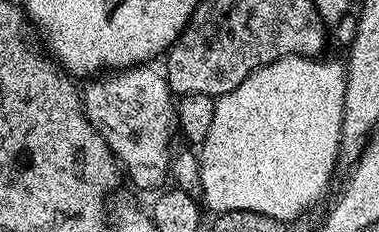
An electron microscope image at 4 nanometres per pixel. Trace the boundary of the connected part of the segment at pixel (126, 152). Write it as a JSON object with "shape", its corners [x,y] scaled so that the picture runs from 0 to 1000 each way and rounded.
{"shape":[[[369,280],[332,297],[306,302],[301,315],[274,319],[269,332],[251,332],[240,358],[214,392],[219,435],[219,487],[230,517],[251,543],[277,591],[288,642],[314,690],[317,724],[346,767],[356,806],[409,806],[420,815],[433,802],[430,767],[443,767],[449,728],[449,616],[464,595],[467,534],[462,526],[464,414],[451,401],[451,371],[441,362],[438,319],[427,302],[406,306],[406,284]]]}

